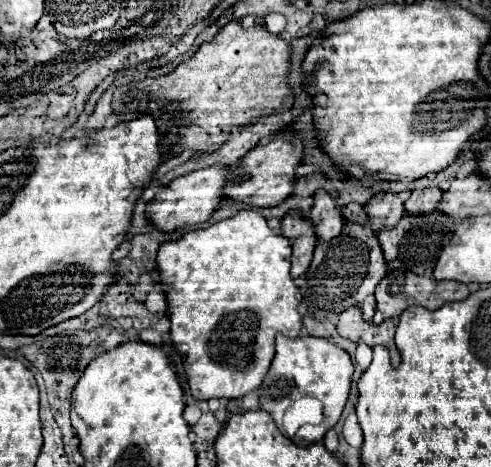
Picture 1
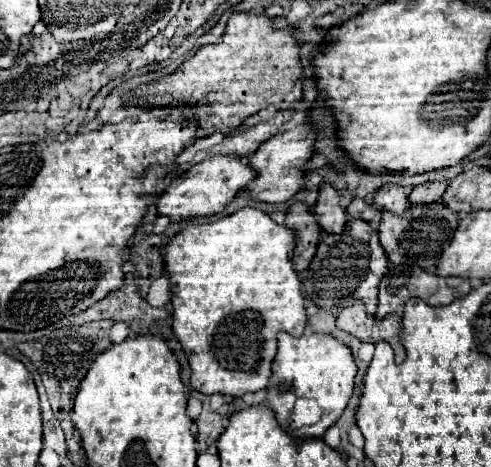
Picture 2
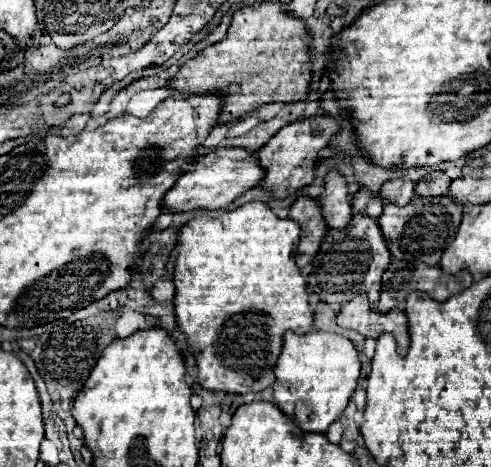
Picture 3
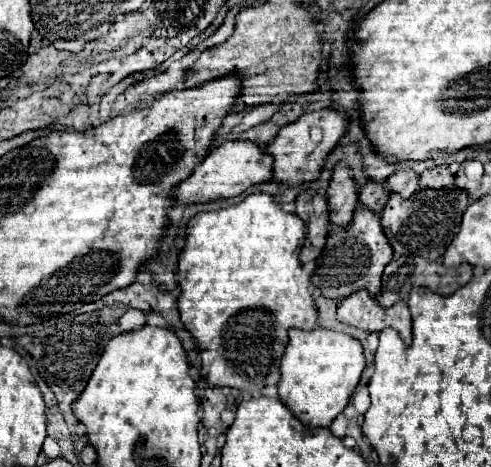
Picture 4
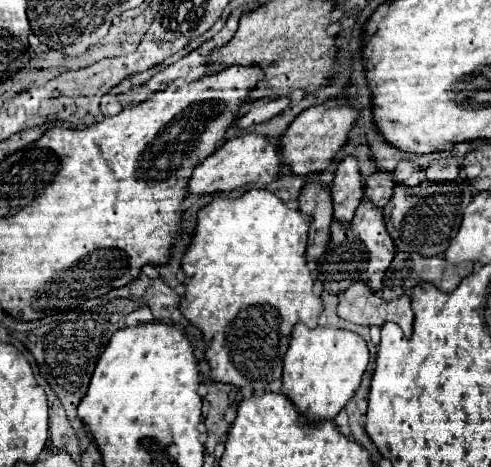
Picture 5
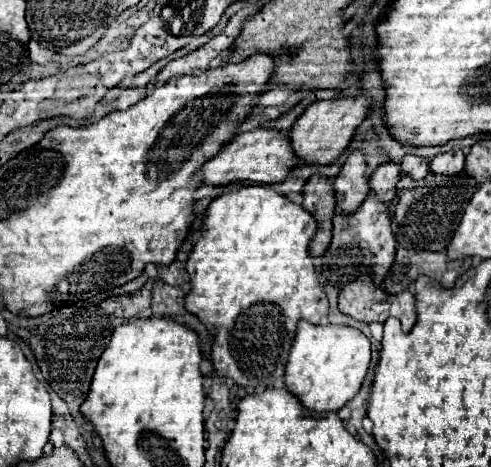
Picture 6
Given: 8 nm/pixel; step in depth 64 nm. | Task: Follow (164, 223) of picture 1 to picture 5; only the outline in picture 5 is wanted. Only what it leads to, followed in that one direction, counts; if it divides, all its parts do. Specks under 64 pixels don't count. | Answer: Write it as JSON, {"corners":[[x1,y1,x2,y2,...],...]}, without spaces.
{"corners":[[244,134,226,140,204,164,196,168,192,174,192,180,188,180,188,194,214,194,214,192,232,192,246,184,258,184,268,186,272,180,276,180,282,172,280,164,280,152,276,142,270,142,264,136,258,134]]}

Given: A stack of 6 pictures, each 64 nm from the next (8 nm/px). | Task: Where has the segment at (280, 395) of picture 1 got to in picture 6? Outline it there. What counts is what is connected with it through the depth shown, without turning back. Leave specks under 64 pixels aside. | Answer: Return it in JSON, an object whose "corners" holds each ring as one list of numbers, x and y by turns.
{"corners":[[300,320,286,362,286,390,290,390,310,412,338,412,360,390,370,366,370,340,348,326,314,326]]}

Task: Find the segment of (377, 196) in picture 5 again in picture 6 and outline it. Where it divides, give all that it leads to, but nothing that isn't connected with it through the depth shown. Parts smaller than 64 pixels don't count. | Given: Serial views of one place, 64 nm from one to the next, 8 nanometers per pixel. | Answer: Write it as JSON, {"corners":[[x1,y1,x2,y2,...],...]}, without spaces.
{"corners":[[380,164,374,174,370,176,370,190,388,204,396,194,396,184,400,180,398,164]]}

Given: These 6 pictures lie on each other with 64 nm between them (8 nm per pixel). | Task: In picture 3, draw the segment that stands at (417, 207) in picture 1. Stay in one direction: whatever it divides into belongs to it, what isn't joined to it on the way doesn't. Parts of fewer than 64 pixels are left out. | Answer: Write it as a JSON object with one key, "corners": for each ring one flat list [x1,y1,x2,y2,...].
{"corners":[[432,172,424,180,420,180,414,188,416,196,444,196,448,192,450,180,444,172]]}

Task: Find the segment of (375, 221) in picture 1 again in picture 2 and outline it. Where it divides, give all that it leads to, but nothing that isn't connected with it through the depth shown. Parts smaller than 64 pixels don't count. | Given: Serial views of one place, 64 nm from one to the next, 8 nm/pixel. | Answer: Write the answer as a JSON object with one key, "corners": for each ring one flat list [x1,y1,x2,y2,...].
{"corners":[[388,184,384,188,380,188,374,196,372,206,380,212,392,212,392,214,400,214,408,208,408,188,402,186,394,186]]}

